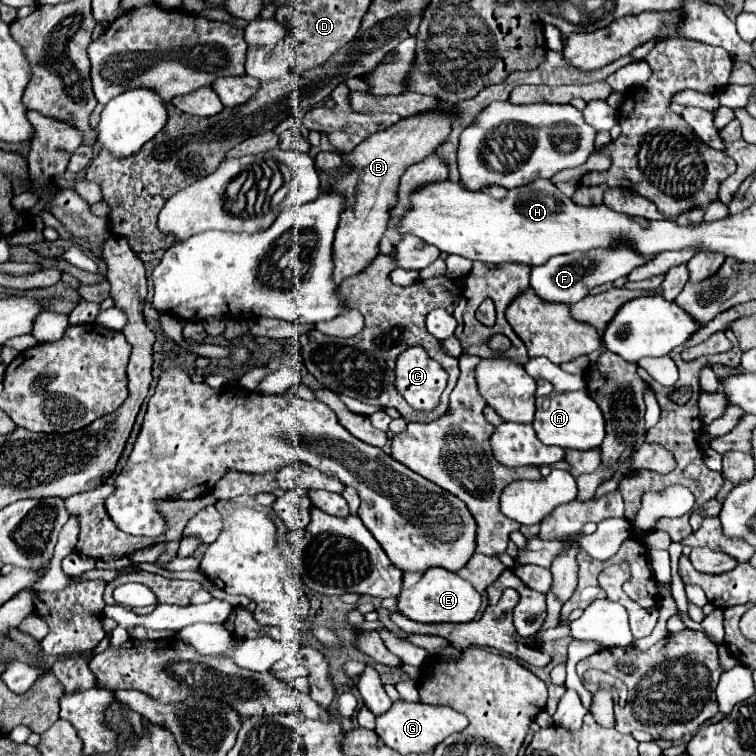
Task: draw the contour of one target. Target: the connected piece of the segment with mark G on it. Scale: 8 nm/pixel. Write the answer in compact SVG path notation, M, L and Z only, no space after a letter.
M395 701L389 711L377 715L377 735L383 739L385 745L395 749L397 753L427 753L433 751L437 743L441 743L449 733L457 733L465 729L467 717L457 713L445 705L427 705L427 703L409 703L409 701Z

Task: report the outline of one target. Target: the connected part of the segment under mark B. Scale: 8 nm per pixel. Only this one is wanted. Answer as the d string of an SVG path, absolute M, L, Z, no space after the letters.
M429 109L423 113L415 113L411 117L399 119L389 129L375 133L365 143L357 145L349 155L343 155L345 163L351 165L349 173L343 173L339 181L333 183L333 189L347 195L345 213L341 213L341 221L333 241L333 283L343 283L349 277L363 273L371 261L377 257L379 239L385 233L389 209L395 205L397 181L401 173L413 163L423 161L429 153L433 153L451 133L457 113L453 109Z

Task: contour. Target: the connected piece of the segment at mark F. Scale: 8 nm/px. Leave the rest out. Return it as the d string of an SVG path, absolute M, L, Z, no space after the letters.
M593 249L589 253L569 253L561 257L553 257L543 265L531 267L531 289L543 301L551 303L577 303L581 301L593 287L603 285L607 281L615 281L623 275L629 275L633 267L637 267L645 257L637 257L637 253L629 253L629 249Z

